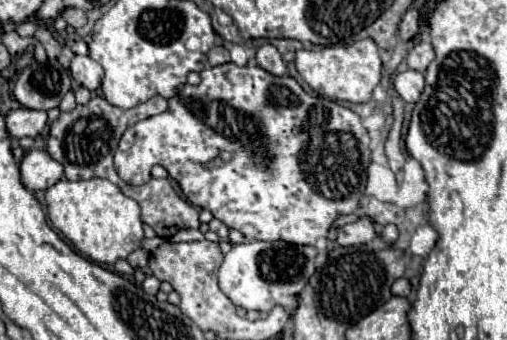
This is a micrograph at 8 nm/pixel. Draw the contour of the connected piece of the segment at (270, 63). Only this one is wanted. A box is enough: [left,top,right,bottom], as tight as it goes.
[256,43,286,75]

